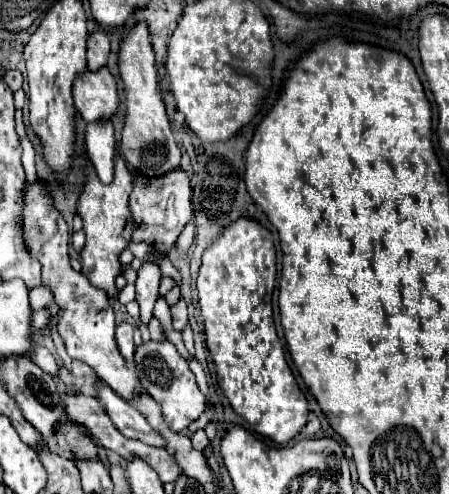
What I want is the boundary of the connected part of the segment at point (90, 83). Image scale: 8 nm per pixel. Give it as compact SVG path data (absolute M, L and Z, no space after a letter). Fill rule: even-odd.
M109 69L101 71L85 71L73 87L73 99L79 115L87 121L101 121L111 119L119 109L119 91L115 77Z

